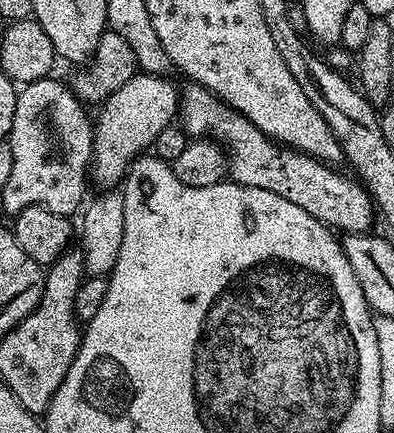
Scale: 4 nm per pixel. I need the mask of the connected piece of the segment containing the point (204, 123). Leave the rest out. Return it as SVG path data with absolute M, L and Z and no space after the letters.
M194 82L188 83L186 86L188 88L184 87L179 97L178 123L188 137L210 138L222 147L229 165L229 176L234 183L269 190L269 194L281 194L281 198L293 202L293 206L301 206L301 210L305 210L305 214L313 214L313 218L317 218L328 228L338 230L340 233L372 231L371 223L377 220L377 209L370 192L358 179L350 180L349 177L339 173L338 167L315 160L306 152L296 152L293 148L286 148L284 144L278 144L270 136L257 130L257 126L253 126L253 122L249 122L249 118L245 118L237 109L230 108L219 97L213 95L208 88L203 88Z

